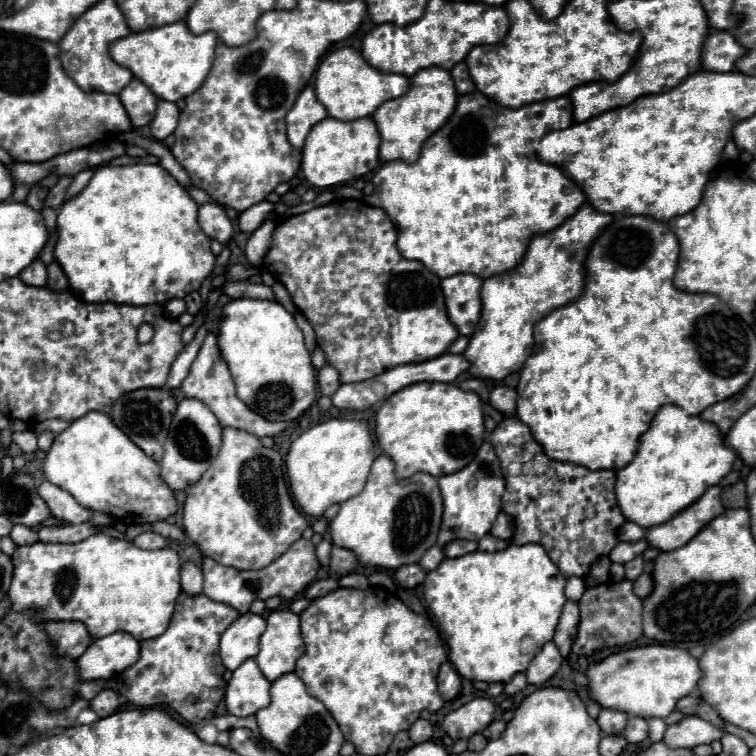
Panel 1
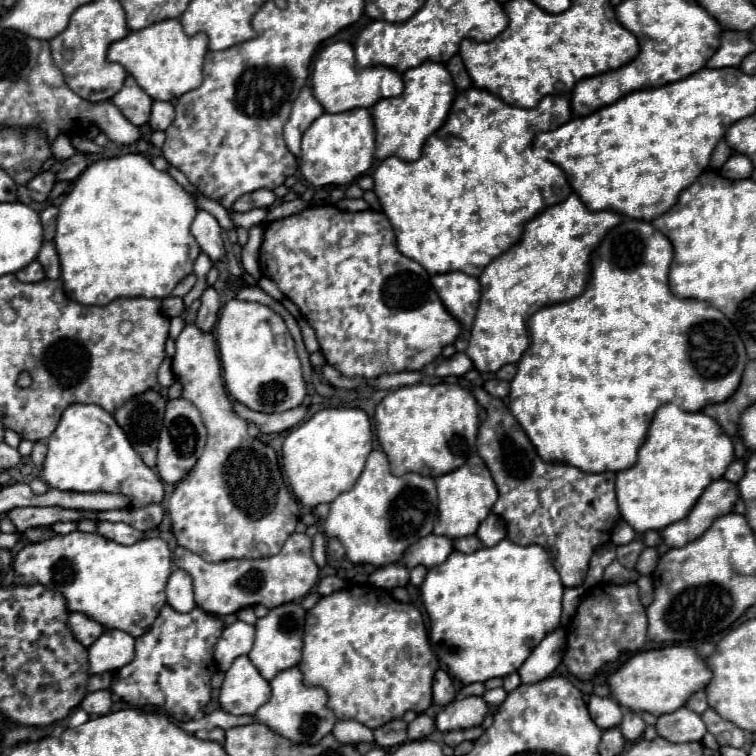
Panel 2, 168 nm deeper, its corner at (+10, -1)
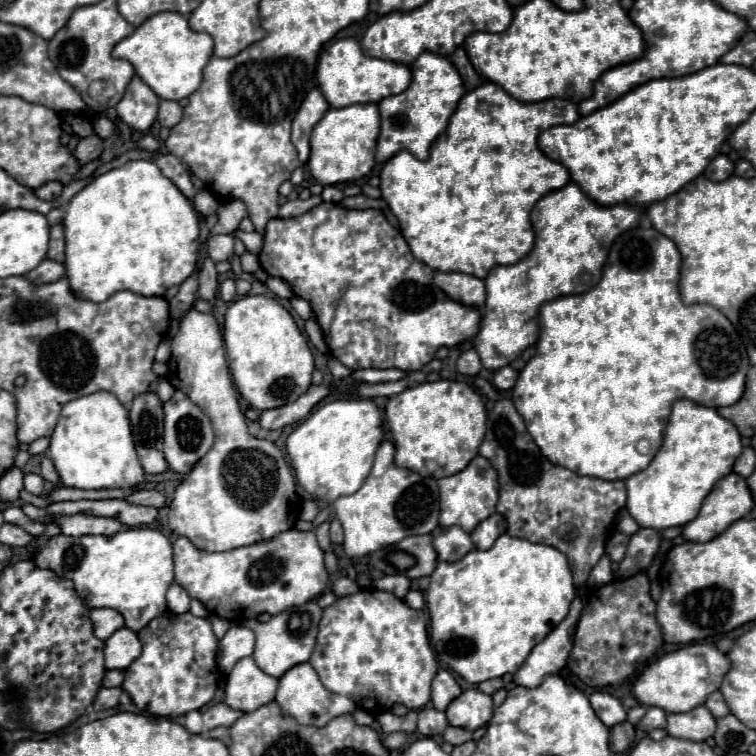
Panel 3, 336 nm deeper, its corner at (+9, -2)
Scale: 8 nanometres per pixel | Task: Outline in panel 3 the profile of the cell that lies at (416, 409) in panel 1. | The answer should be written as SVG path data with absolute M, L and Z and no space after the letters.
M434 381L434 383L420 383L416 387L410 387L402 391L400 395L394 395L386 403L386 419L388 419L388 429L396 445L396 465L406 467L410 471L418 471L420 475L432 477L432 479L442 479L446 475L456 475L478 455L478 447L484 439L486 431L486 409L482 403L482 397L462 381Z

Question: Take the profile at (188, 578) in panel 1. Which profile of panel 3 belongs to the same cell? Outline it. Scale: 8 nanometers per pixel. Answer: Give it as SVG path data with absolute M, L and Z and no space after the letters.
M172 583L168 593L166 593L166 601L168 601L168 611L178 615L178 613L186 613L190 611L190 595L186 593L186 589L178 583Z

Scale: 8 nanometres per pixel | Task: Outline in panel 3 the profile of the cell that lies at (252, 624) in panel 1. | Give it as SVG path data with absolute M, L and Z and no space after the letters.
M232 625L220 641L218 667L224 675L232 671L238 659L252 655L254 651L254 633L244 625Z

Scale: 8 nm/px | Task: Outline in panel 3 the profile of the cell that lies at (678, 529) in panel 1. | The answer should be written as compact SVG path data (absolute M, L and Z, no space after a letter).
M730 473L730 475L726 475L724 479L720 479L720 481L714 485L712 493L710 493L710 495L704 499L704 503L702 503L702 509L700 509L698 517L696 517L694 521L690 521L690 523L684 525L682 537L684 537L686 541L710 541L710 539L714 539L716 535L720 535L730 523L734 523L734 521L742 519L744 515L748 515L748 511L750 511L752 507L754 507L754 501L752 501L752 495L750 495L750 491L748 491L746 479L740 477L740 475L736 475L736 473Z

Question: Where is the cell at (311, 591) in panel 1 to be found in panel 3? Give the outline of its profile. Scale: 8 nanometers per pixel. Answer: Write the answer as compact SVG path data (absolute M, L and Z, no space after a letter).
M338 577L334 583L332 583L332 591L336 597L344 597L344 595L352 595L352 593L358 593L360 587L356 581L348 579L348 577Z

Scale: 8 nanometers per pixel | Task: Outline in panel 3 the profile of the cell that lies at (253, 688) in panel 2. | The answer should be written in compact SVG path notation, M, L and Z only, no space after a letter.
M252 657L240 659L228 675L226 683L226 705L236 711L256 711L258 707L274 701L278 679L266 675Z

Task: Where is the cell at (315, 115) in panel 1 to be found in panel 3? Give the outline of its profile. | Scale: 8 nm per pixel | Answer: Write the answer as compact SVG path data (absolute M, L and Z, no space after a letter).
M312 89L306 99L302 101L294 121L292 121L292 143L300 155L300 161L306 163L308 155L310 155L310 131L312 127L322 119L322 115L330 109L330 105L326 103L326 99L322 97L322 93L318 89Z

